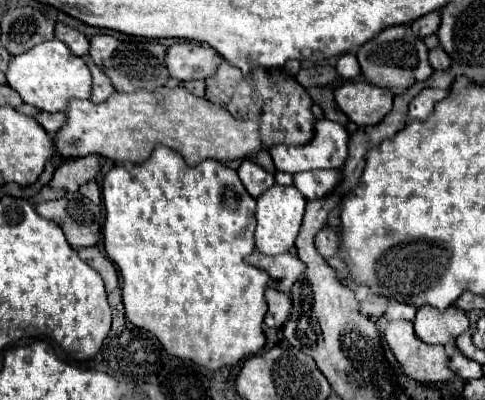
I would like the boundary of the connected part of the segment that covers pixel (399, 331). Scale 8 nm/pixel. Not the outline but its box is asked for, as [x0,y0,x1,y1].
[385,320,455,382]

